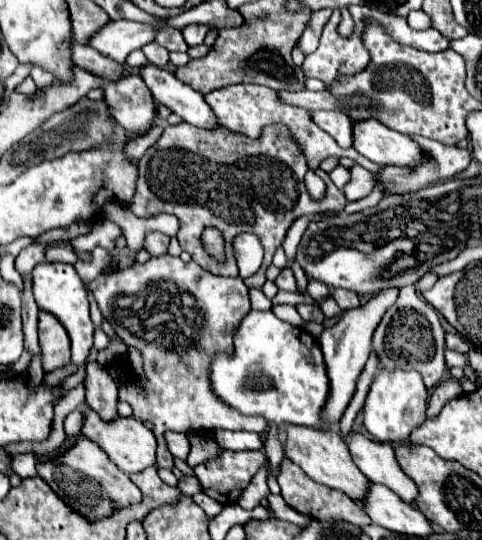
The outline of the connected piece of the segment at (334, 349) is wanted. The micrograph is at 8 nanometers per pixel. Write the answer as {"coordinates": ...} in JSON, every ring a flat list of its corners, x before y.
{"coordinates":[[396,288,384,290,384,292,376,294,374,298,370,298,364,306,346,310,338,324,334,324,332,328,324,328,324,332,318,336,318,344,324,354,324,364,328,368,328,380,330,380,328,404,324,404,324,420,328,420,328,424,320,424,320,430,328,430,340,422,346,406,350,404,350,400,356,392,358,376,368,360,368,354,372,348,372,334,374,334,376,326,380,324,384,312,396,302,396,298,398,298]]}

